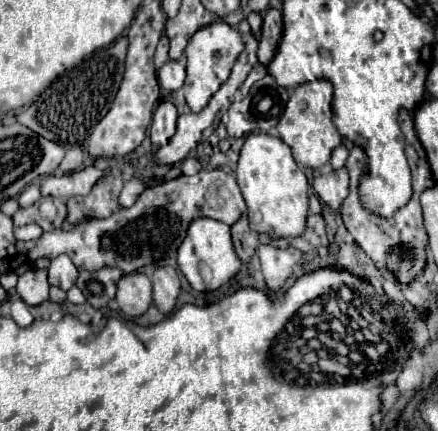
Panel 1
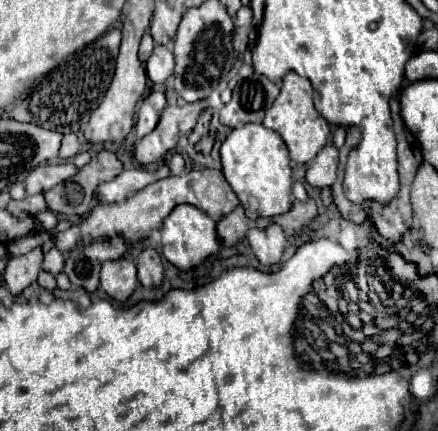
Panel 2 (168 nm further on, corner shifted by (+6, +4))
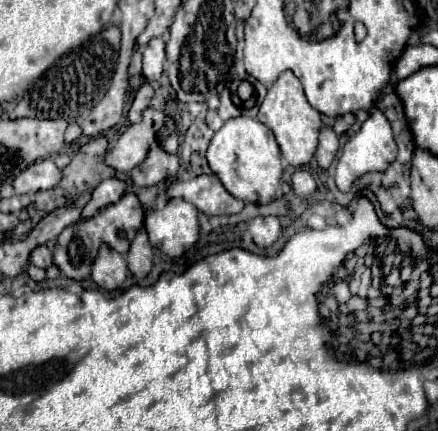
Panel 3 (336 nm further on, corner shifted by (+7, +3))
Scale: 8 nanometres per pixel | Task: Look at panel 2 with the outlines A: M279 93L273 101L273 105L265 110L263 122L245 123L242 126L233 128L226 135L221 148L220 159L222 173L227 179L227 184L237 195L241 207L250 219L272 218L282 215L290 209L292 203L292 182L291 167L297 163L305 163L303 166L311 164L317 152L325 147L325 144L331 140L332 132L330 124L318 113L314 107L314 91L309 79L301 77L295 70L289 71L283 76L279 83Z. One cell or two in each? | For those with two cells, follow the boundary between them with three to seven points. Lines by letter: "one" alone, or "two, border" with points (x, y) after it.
A: two, border (261, 125), (271, 128), (280, 137), (288, 151), (291, 163)

